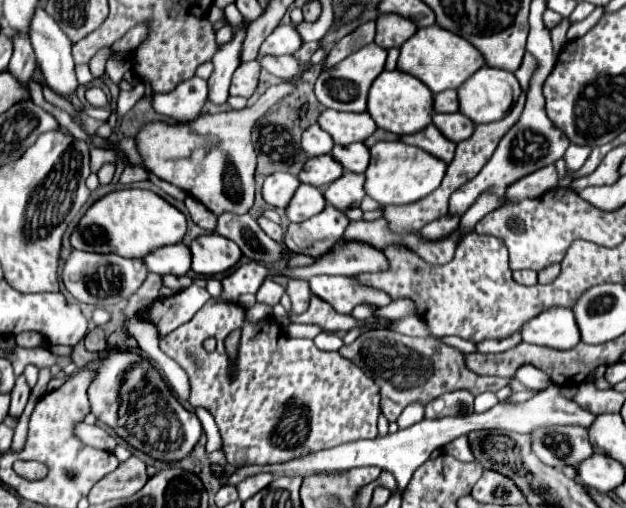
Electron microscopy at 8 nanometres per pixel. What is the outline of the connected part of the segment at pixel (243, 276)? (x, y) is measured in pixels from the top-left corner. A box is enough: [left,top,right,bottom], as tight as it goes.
[218,261,268,303]

